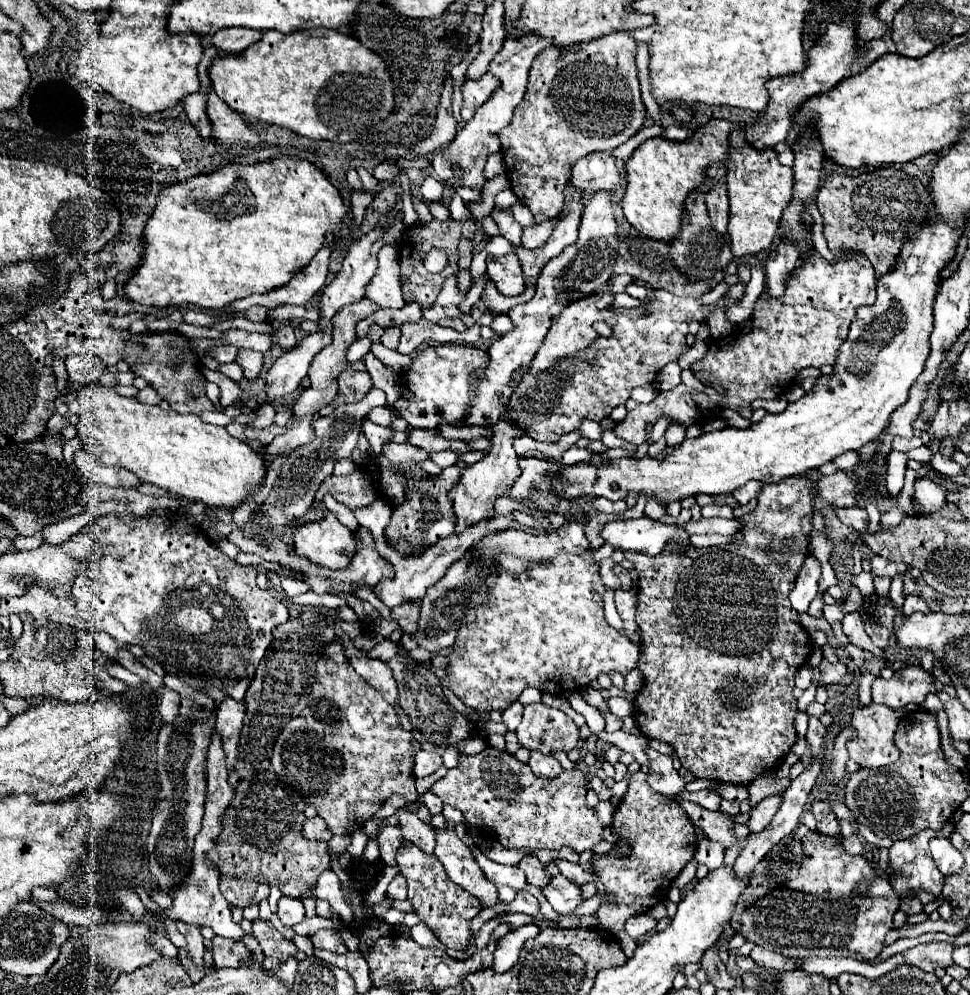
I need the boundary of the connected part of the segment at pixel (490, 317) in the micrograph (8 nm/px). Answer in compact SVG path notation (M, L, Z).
M479 300L473 308L471 308L471 316L475 318L477 324L481 326L489 326L495 320L495 314L491 314L491 310L483 304L483 300Z

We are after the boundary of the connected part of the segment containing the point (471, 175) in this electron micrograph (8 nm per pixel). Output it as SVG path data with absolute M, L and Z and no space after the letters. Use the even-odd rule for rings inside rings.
M525 34L521 38L507 38L503 42L503 48L495 54L489 72L493 76L497 76L503 82L503 88L495 90L495 94L475 112L475 116L457 132L455 140L445 148L439 150L433 158L431 158L431 166L435 170L437 178L455 178L459 180L463 186L469 186L473 190L481 190L485 180L483 180L483 166L489 158L489 154L495 154L501 150L499 144L499 130L507 126L507 122L511 122L511 114L513 108L523 100L525 88L527 88L527 78L529 78L529 70L533 64L533 58L543 50L549 48L553 44L551 38L541 38L539 34ZM453 164L461 166L461 174L457 174L453 170Z

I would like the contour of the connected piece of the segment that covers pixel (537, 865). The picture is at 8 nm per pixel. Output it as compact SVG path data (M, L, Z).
M527 854L527 856L519 862L519 868L525 872L529 884L535 884L535 886L539 886L539 888L547 886L551 880L551 876L545 871L545 865L539 862L533 854Z

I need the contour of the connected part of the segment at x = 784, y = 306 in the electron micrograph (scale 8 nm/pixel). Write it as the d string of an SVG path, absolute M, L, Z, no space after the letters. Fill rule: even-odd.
M813 252L811 260L805 266L795 268L795 272L791 274L791 278L787 282L787 290L781 298L775 298L773 302L761 302L761 300L755 302L755 312L751 318L755 328L749 334L733 334L733 336L727 336L727 338L721 338L721 340L709 344L707 354L701 360L697 360L695 364L691 364L691 372L705 386L703 392L689 390L681 384L669 392L659 392L657 398L647 404L627 400L627 404L625 404L627 416L625 416L625 420L615 424L613 432L617 436L621 436L623 440L639 446L647 440L647 428L653 426L659 418L669 418L671 424L693 426L693 424L703 424L707 418L721 416L721 412L725 408L733 408L737 412L747 412L751 402L757 398L763 398L763 400L779 398L783 394L783 382L787 388L799 370L809 368L809 366L819 368L823 364L835 362L839 346L847 338L849 324L855 318L857 308L875 302L875 284L877 282L873 278L873 268L867 262L867 258L859 258L859 256L843 258L843 260L837 258L835 264L829 264L817 252ZM715 386L721 386L723 392L717 392Z

